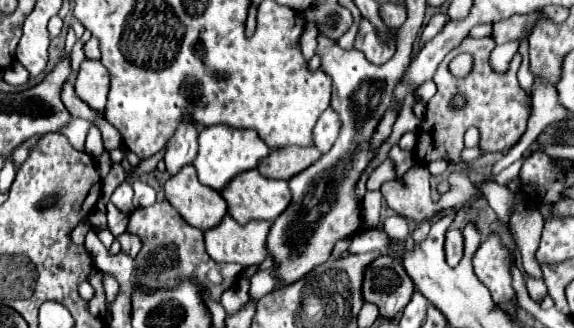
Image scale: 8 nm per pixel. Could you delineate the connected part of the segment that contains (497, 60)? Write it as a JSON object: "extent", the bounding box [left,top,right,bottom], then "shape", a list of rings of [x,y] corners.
{"extent":[490,41,518,71],"shape":[[[508,41],[504,45],[498,45],[492,55],[490,55],[490,63],[496,71],[506,71],[510,59],[514,57],[514,53],[518,51],[518,43],[516,41]]]}

